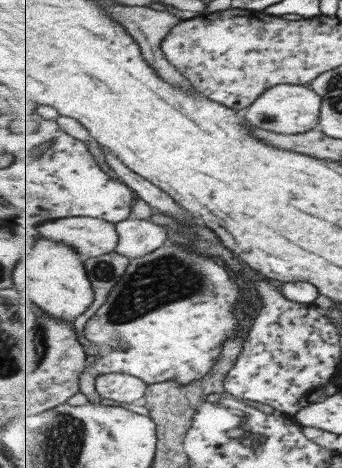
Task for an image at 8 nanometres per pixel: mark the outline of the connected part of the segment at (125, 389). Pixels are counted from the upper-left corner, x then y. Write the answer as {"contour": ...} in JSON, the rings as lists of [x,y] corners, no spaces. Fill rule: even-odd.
{"contour":[[[111,373],[97,374],[96,388],[102,398],[138,404],[144,401],[148,385],[130,374]]]}

